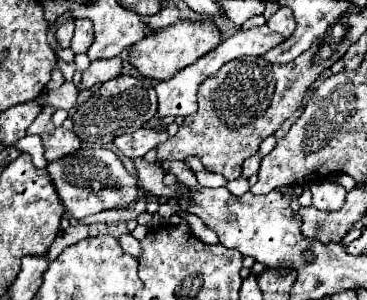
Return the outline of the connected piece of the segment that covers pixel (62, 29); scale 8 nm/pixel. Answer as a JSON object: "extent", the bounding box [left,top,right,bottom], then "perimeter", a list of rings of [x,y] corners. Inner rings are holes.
{"extent":[57,21,73,47],"perimeter":[[[65,21],[57,27],[57,43],[59,47],[69,47],[73,37],[73,21]]]}

